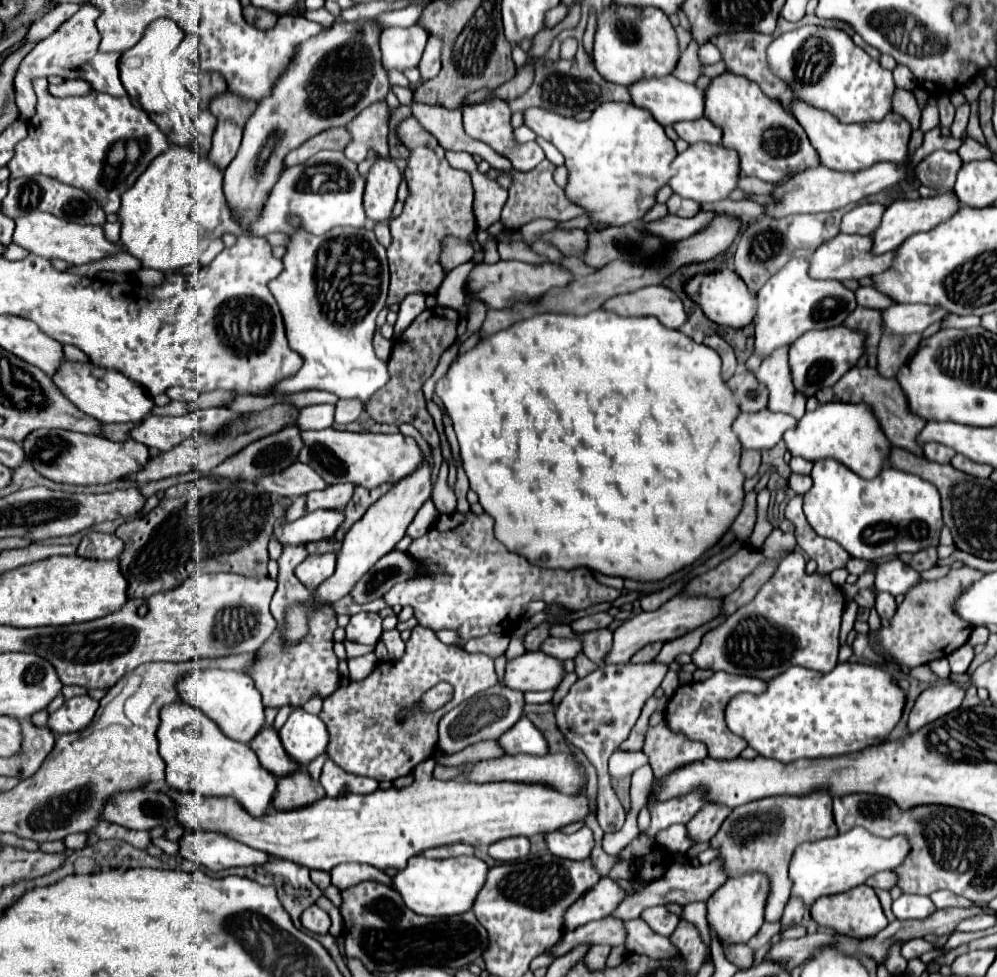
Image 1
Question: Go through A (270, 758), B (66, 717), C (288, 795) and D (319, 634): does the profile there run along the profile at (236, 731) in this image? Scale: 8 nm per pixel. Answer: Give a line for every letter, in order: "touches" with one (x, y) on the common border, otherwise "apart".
A: touches (257, 733)
B: apart
C: apart
D: touches (256, 689)

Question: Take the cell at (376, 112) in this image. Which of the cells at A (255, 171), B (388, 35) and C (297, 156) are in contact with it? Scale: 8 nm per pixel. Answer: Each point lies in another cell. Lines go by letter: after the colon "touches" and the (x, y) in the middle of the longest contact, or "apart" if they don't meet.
A: touches (363, 109)
B: apart
C: touches (349, 137)

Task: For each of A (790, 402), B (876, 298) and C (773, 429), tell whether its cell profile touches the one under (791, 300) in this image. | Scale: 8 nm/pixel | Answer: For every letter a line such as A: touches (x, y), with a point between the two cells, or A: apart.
A: touches (774, 350)
B: touches (854, 299)
C: apart

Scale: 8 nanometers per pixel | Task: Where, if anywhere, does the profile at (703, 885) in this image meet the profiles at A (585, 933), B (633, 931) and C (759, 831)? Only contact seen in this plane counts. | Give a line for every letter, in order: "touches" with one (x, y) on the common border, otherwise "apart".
A: touches (617, 918)
B: touches (632, 918)
C: touches (725, 865)

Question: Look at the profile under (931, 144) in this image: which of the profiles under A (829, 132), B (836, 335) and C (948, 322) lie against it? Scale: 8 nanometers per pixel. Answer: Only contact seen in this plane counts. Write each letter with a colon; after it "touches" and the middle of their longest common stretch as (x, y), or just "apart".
A: touches (911, 161)
B: apart
C: apart

